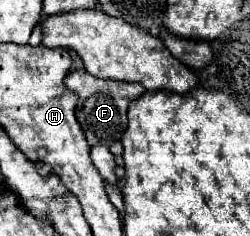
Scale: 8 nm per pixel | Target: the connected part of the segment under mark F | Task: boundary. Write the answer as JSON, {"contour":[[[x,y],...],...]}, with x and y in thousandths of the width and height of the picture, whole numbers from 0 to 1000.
{"contour":[[[308,292],[284,301],[260,326],[260,360],[308,394],[316,428],[308,428],[308,513],[324,530],[324,547],[340,555],[340,581],[356,597],[356,614],[444,614],[452,597],[476,597],[492,555],[508,547],[508,453],[532,419],[564,411],[564,394],[580,394],[572,360],[548,352],[476,352],[476,343],[412,343],[388,335],[372,318],[356,318],[340,292]]]}

